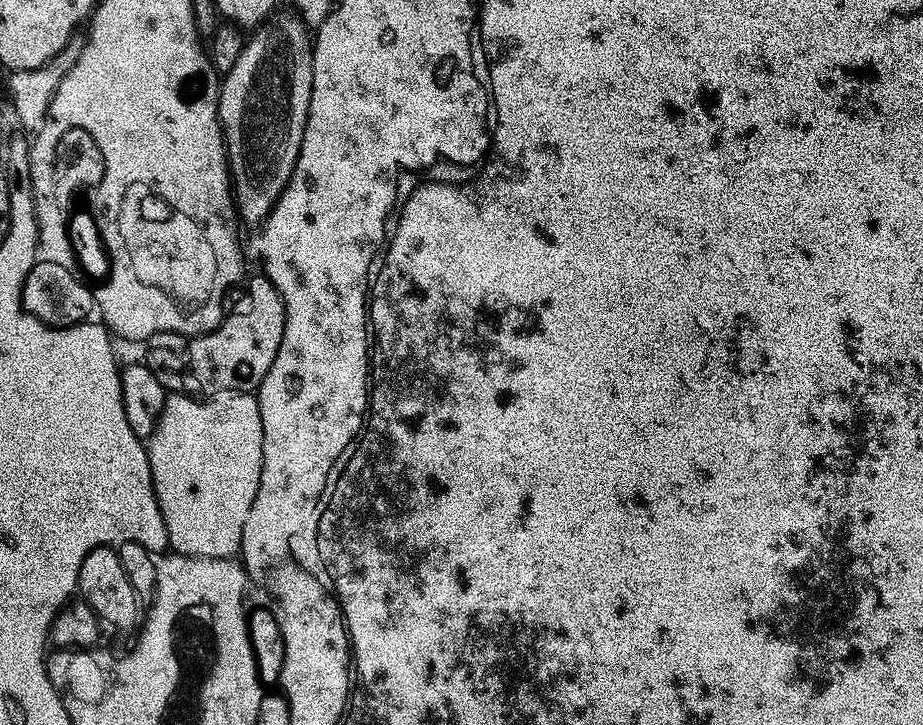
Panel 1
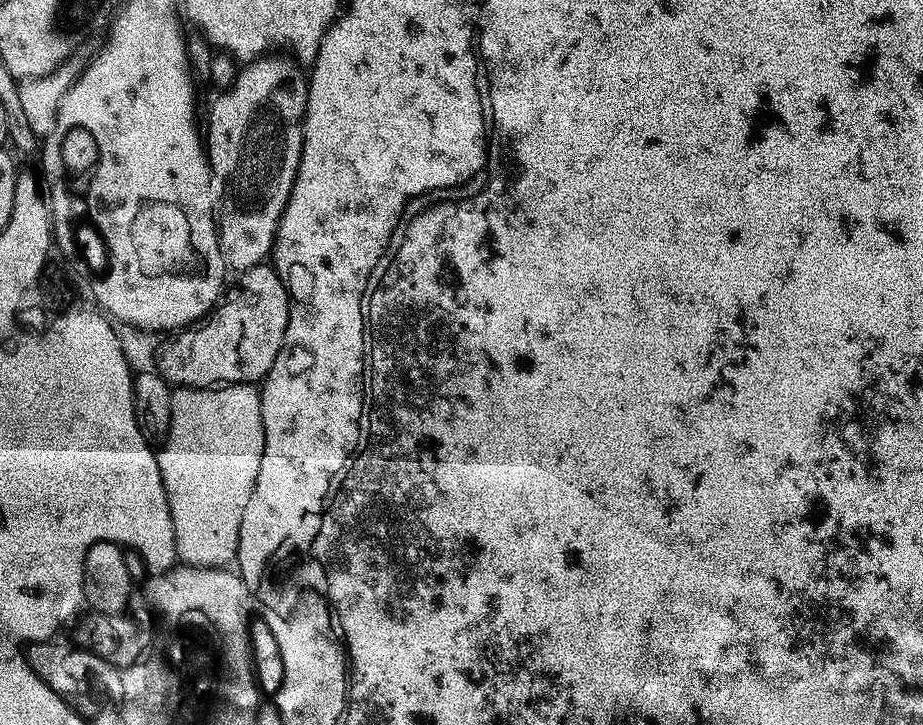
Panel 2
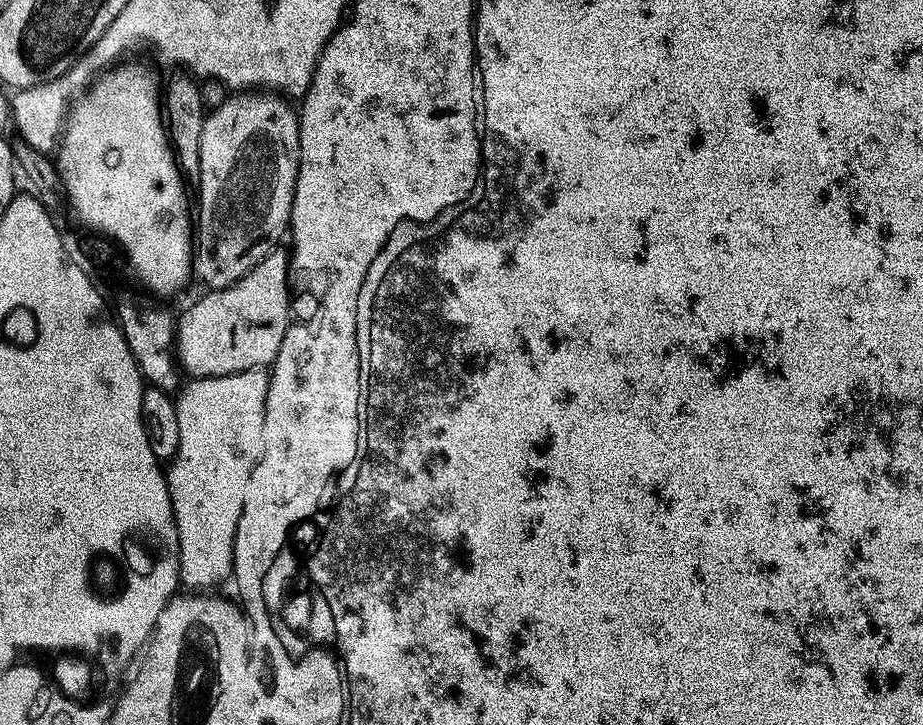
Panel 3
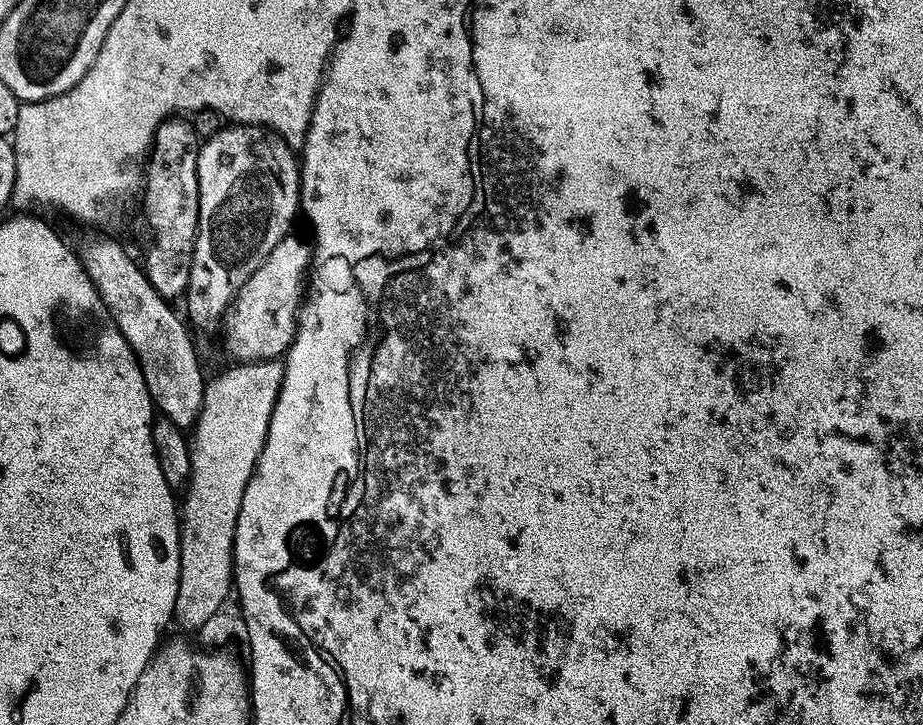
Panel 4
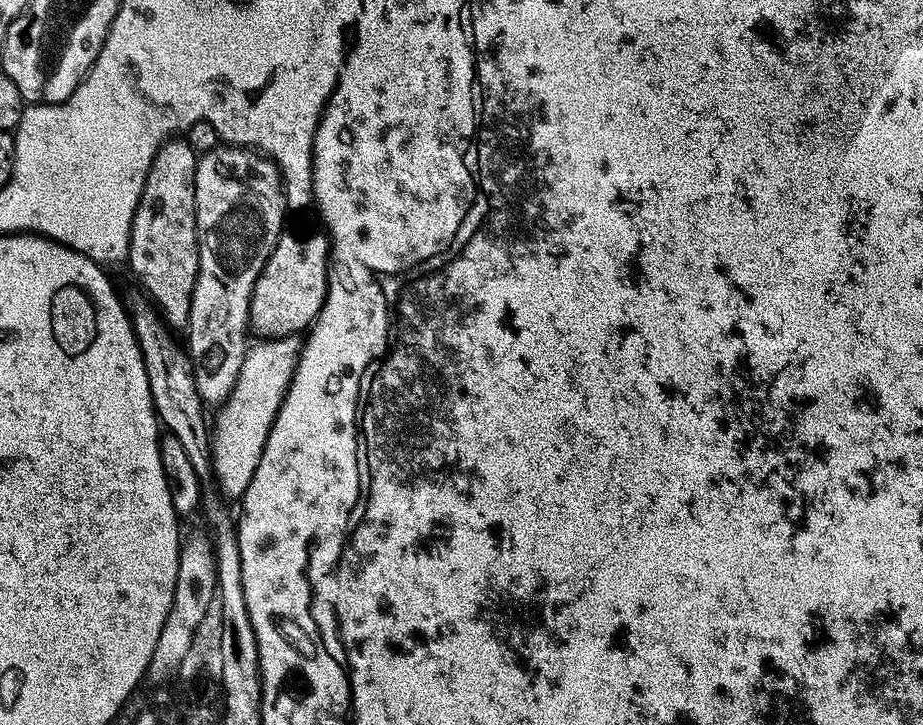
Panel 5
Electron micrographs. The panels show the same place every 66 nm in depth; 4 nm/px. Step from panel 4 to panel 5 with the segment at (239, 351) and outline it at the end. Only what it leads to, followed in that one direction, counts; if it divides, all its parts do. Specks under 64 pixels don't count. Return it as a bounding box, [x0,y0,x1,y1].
[250,231,332,340]

